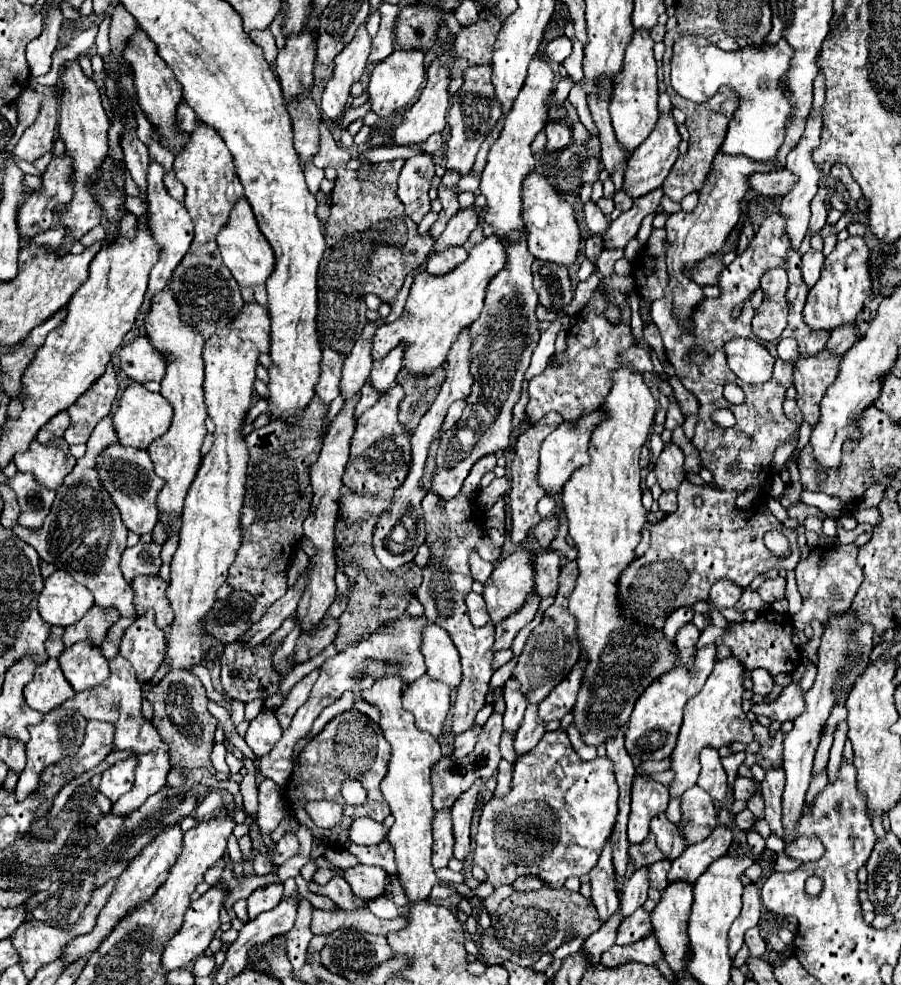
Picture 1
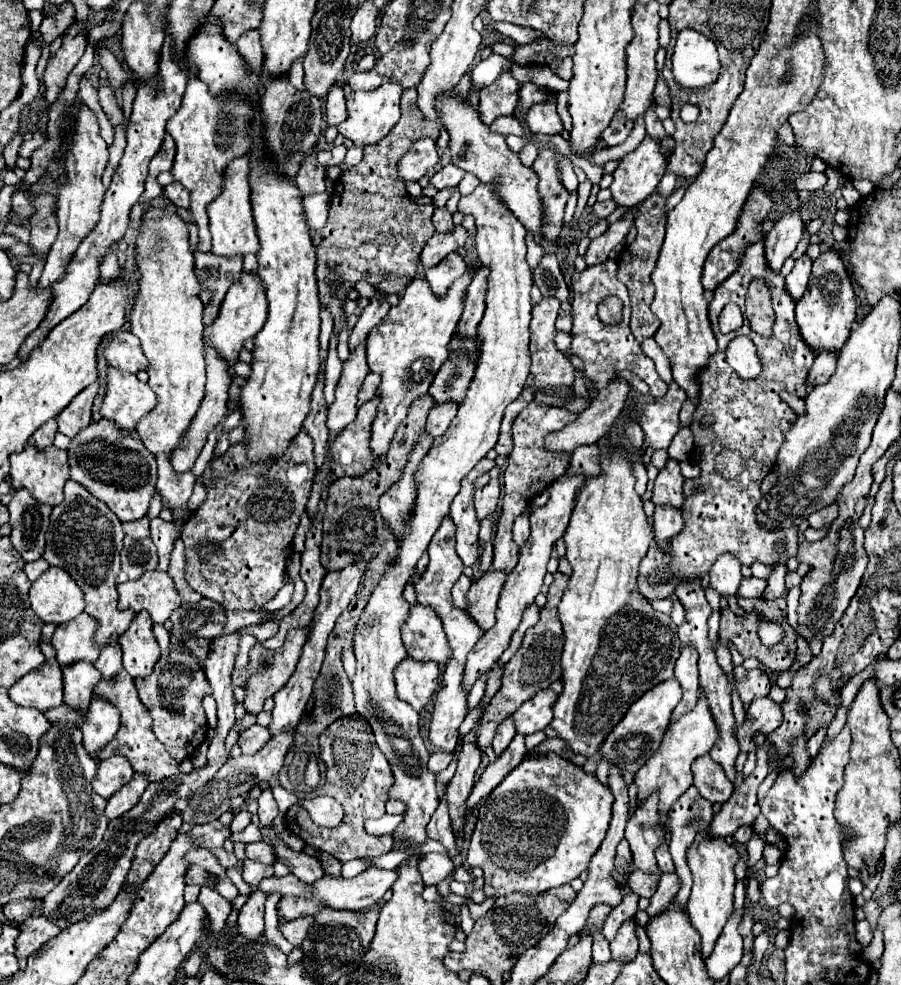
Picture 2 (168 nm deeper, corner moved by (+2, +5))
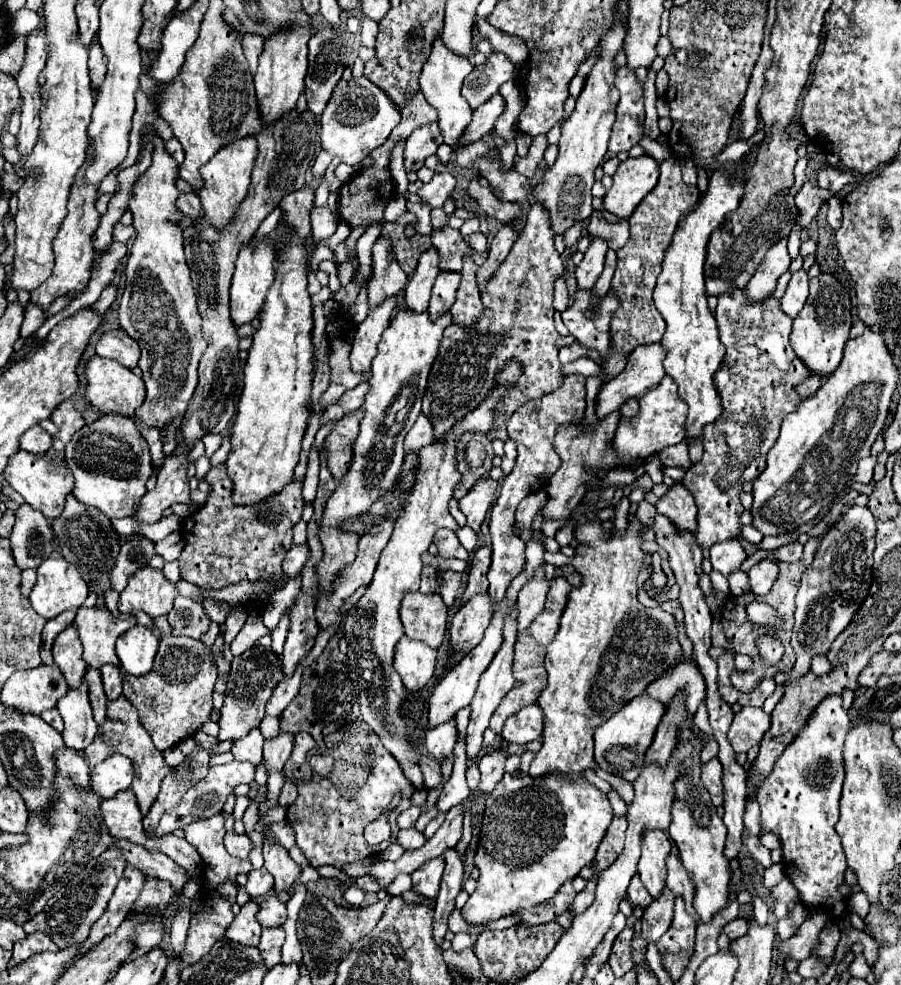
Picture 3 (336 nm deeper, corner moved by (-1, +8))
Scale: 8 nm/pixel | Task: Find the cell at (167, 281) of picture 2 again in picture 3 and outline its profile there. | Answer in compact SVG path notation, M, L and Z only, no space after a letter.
M151 133L141 141L141 145L147 143L153 145L151 165L143 175L139 175L139 181L135 181L129 201L137 237L125 267L127 281L119 305L119 323L123 331L141 347L139 367L143 371L147 395L143 405L135 411L137 425L143 429L159 429L171 417L185 413L197 387L197 365L207 349L207 341L201 333L197 297L191 285L189 267L185 263L183 229L167 221L167 217L177 211L177 163L165 151L165 141L161 141L157 133Z

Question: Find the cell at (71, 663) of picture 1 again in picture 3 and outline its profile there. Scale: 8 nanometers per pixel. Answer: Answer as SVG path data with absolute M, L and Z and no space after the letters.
M81 685L79 689L71 689L57 703L57 709L65 721L65 729L61 733L65 747L83 751L95 739L97 733L97 725L87 697L87 685Z

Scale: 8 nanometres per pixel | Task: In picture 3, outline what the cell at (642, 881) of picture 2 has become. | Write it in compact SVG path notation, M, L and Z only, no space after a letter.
M635 875L633 879L631 879L631 885L629 885L629 891L627 891L627 899L629 899L629 903L633 905L633 907L641 907L643 911L651 905L651 897L649 897L649 893L647 893L647 889L645 889L645 885L641 883L641 879L639 879L639 875Z

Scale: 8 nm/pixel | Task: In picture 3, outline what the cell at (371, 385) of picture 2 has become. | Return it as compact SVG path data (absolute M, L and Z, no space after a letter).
M361 383L355 389L349 389L347 393L343 393L343 397L337 401L337 405L343 409L343 413L351 413L363 407L365 395L369 391L369 383Z

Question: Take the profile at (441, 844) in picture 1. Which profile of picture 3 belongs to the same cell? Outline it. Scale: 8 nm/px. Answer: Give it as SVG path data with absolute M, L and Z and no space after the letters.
M435 857L431 861L427 861L423 867L419 867L411 879L413 879L413 891L425 899L435 899L439 893L439 883L441 883L441 875L445 869L445 861L443 857Z

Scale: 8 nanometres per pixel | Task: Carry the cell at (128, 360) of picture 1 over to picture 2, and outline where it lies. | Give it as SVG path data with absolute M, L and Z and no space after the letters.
M116 332L110 340L110 344L104 348L104 356L110 362L112 368L138 374L140 370L146 370L148 360L142 354L140 340L132 336L132 332Z

